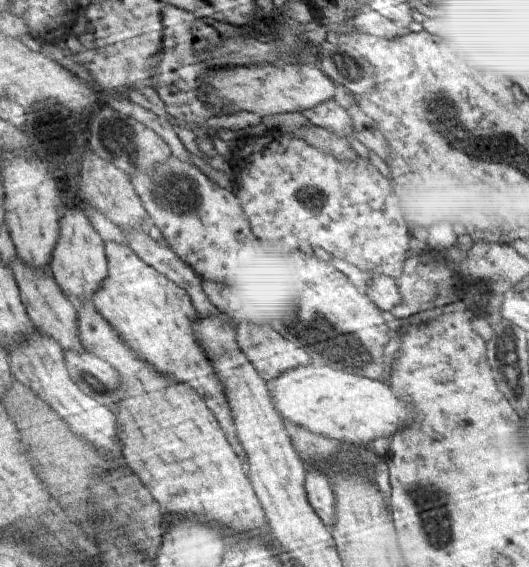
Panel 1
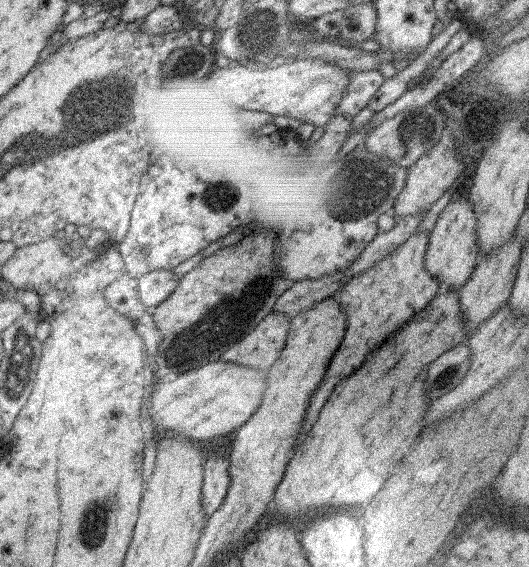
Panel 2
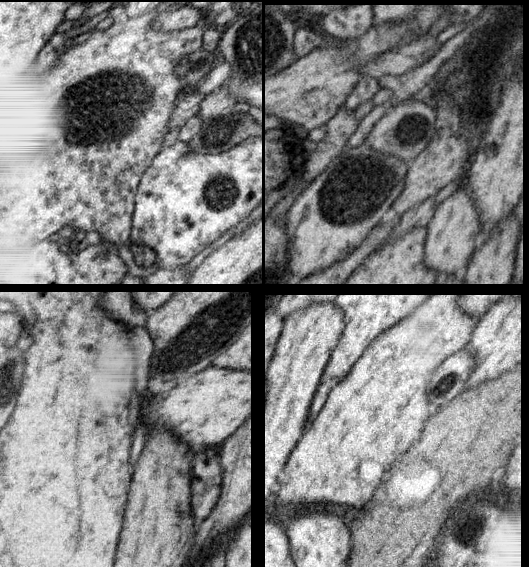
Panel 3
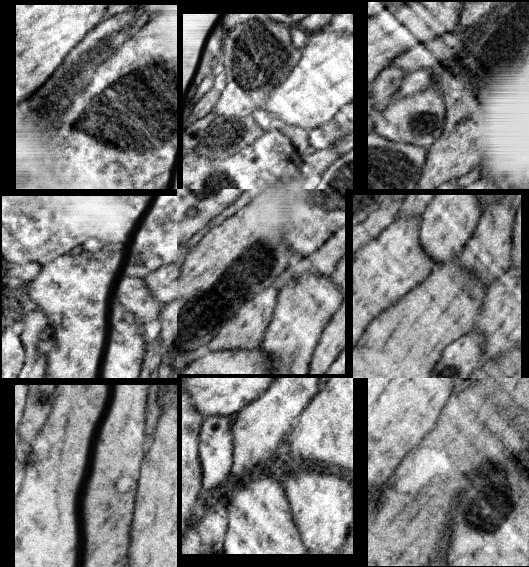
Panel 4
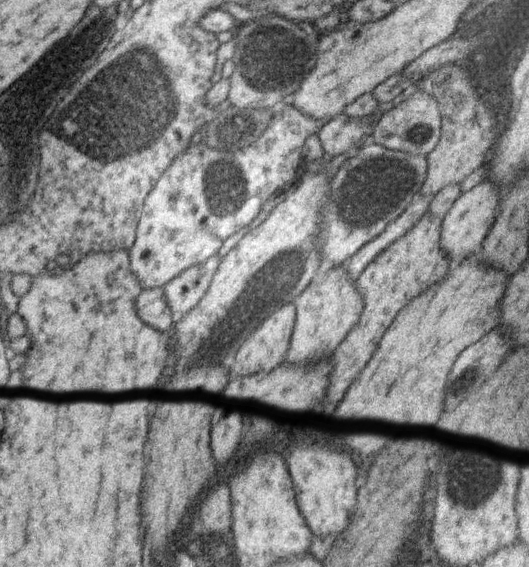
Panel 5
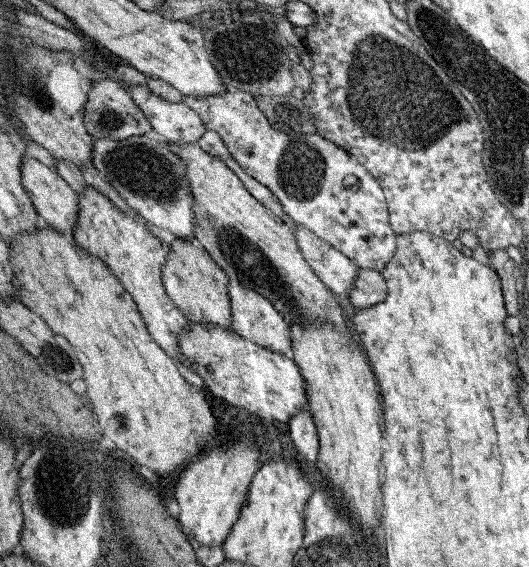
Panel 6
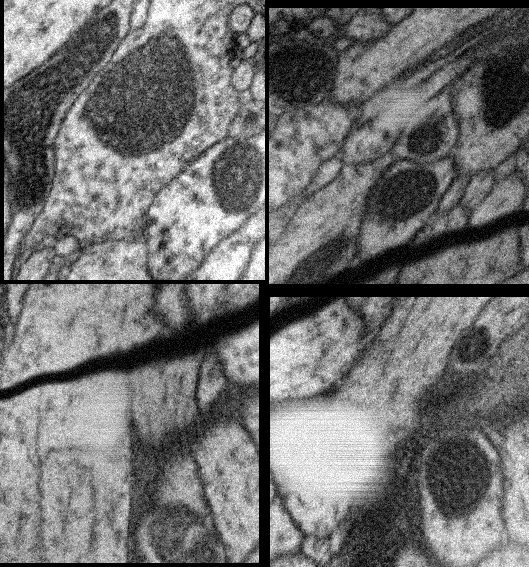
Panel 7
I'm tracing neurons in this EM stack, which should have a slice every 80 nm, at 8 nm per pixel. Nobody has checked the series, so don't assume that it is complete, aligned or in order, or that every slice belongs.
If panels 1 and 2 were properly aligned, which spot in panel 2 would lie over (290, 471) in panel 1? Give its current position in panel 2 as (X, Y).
(238, 471)

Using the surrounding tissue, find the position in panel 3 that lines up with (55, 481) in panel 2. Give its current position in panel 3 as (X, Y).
(41, 489)

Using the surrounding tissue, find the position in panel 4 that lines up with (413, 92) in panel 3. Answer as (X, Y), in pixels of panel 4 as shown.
(422, 88)

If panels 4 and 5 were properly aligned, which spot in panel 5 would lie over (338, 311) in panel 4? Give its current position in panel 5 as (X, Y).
(352, 335)

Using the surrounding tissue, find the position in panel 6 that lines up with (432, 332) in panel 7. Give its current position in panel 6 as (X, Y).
(95, 338)

